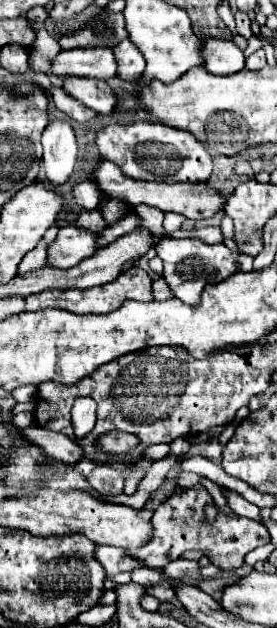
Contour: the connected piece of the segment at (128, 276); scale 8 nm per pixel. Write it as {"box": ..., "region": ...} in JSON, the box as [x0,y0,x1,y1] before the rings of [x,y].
{"box":[26,266,152,314],"region":[[[132,266],[130,270],[122,272],[116,280],[102,284],[98,288],[88,288],[88,290],[78,290],[78,288],[68,288],[68,290],[46,290],[40,294],[30,294],[26,296],[26,310],[44,310],[44,308],[62,308],[74,314],[108,314],[116,310],[124,300],[152,300],[152,280],[146,270],[140,266]]]}

